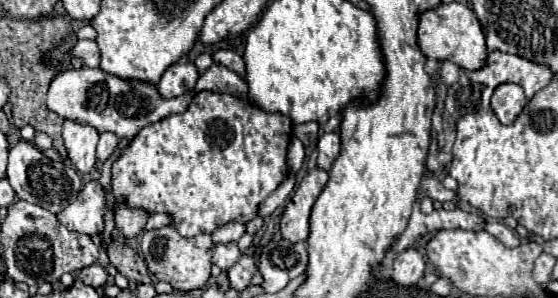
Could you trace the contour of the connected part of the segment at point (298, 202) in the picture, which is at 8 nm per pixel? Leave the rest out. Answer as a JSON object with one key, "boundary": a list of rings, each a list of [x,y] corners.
{"boundary":[[[315,169],[303,177],[299,183],[295,195],[287,203],[283,215],[281,215],[281,235],[289,243],[305,241],[309,237],[309,215],[313,209],[313,203],[317,201],[319,193],[327,185],[329,173],[323,169]]]}

